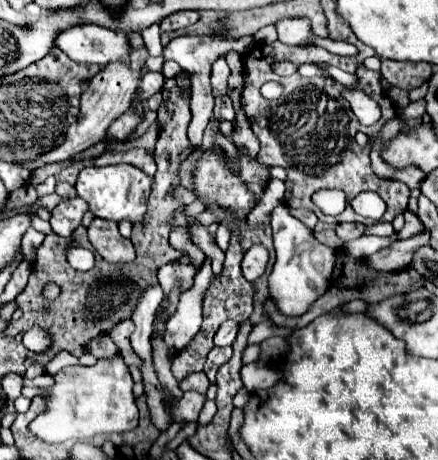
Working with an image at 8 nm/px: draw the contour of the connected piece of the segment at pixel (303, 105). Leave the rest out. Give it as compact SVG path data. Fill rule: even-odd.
M256 43L252 51L242 57L242 91L240 101L244 105L246 117L250 121L250 129L260 139L258 159L264 165L280 165L286 167L286 205L288 207L306 207L312 209L320 221L326 223L344 223L344 221L360 221L360 223L386 223L392 221L396 211L404 211L408 205L410 191L404 183L396 179L380 179L374 175L370 167L370 149L358 147L354 135L364 129L356 115L352 113L348 101L342 97L342 85L332 79L306 79L300 73L282 79L284 91L280 99L270 101L260 95L262 83L274 79L276 75L270 71L270 59L278 59L280 51L270 51L268 43ZM318 189L342 189L346 193L346 201L350 203L360 191L376 191L384 203L386 213L380 221L372 221L354 213L354 209L344 209L342 215L330 217L324 215L314 203L312 195Z

